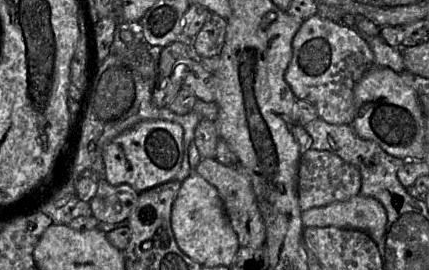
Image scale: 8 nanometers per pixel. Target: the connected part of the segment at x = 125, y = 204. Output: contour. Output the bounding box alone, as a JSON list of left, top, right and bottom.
[90,178,139,223]

